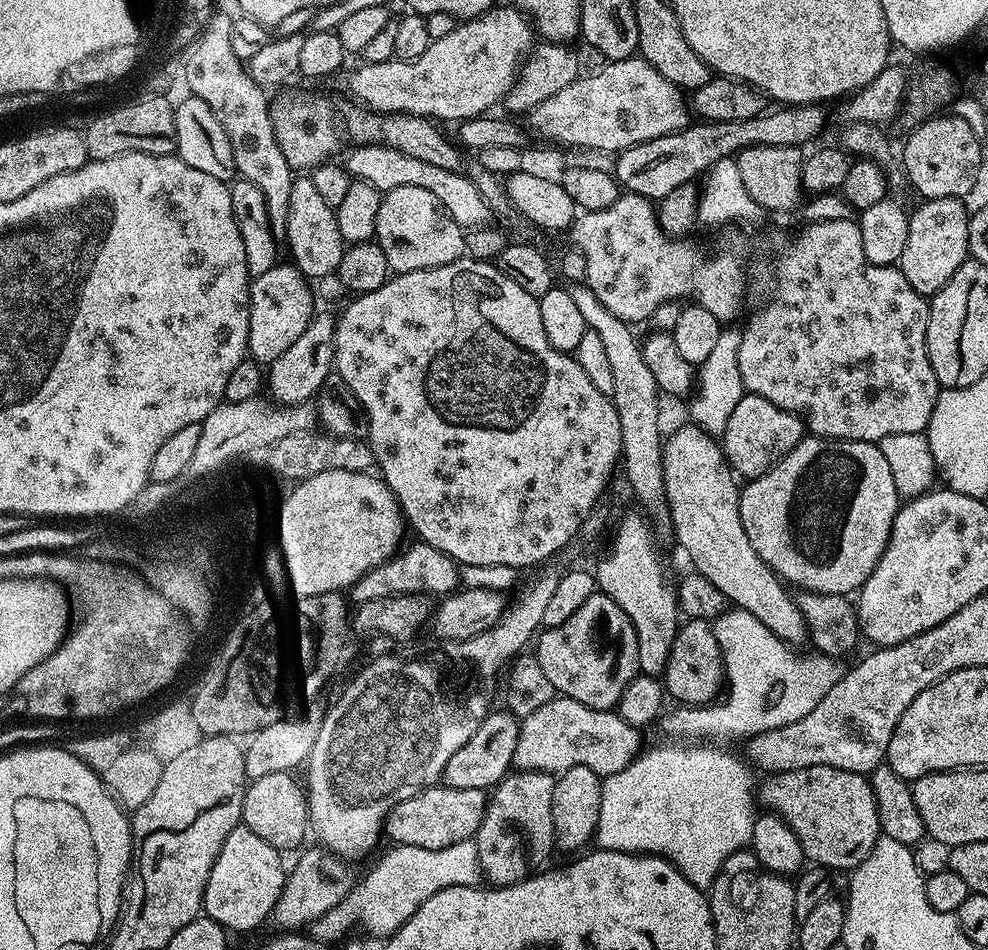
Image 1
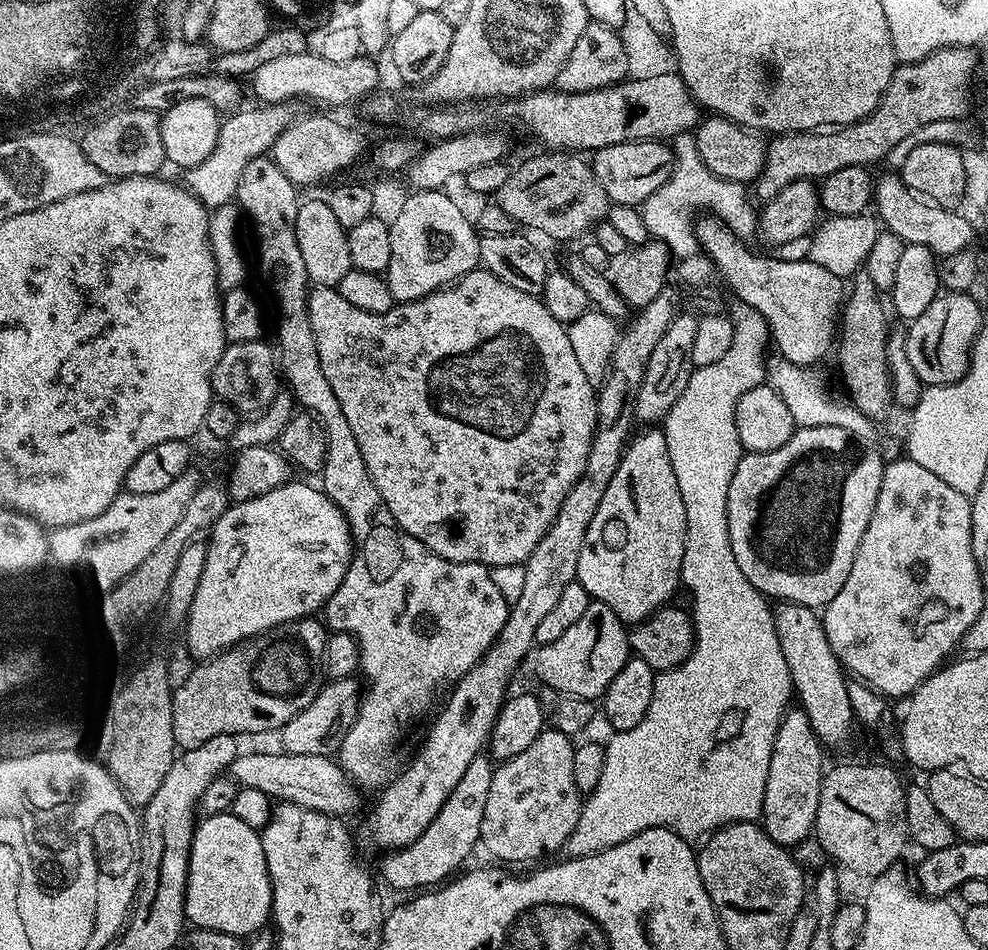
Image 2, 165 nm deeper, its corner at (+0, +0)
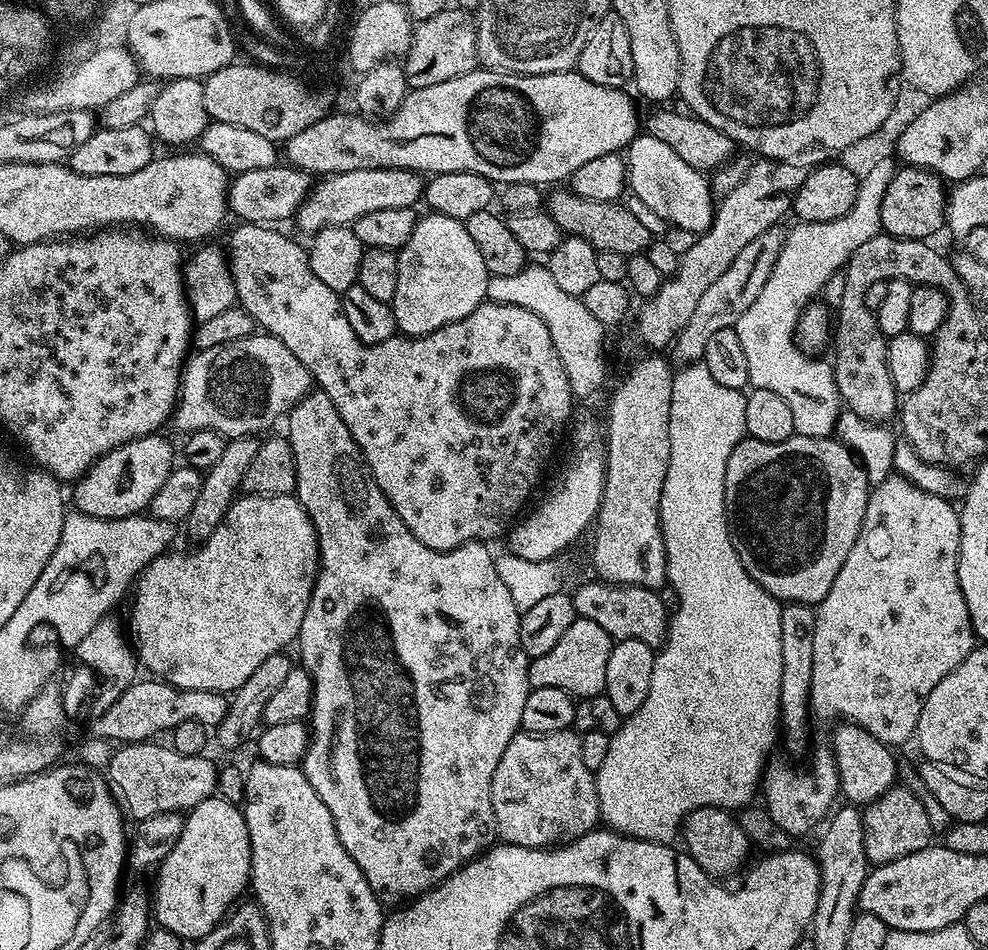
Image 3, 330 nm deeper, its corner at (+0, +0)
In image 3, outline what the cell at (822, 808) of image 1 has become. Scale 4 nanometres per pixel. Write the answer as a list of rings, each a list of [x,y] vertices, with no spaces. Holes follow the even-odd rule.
[[[893,786],[873,804],[867,805],[863,813],[864,845],[869,865],[894,862],[906,854],[914,854],[933,843],[934,837],[930,830],[930,822],[926,818],[926,810],[922,810],[922,802],[914,798],[909,788]]]

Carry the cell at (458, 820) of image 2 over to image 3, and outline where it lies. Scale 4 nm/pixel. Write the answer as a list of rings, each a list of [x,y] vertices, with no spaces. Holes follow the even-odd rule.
[[[313,390],[300,397],[286,413],[288,432],[286,439],[296,463],[296,491],[294,493],[306,514],[312,520],[316,541],[320,547],[320,566],[316,573],[314,590],[302,618],[298,637],[300,644],[299,663],[312,675],[312,709],[310,711],[310,735],[308,749],[302,767],[310,786],[314,786],[318,798],[326,802],[330,818],[338,830],[346,854],[358,862],[358,870],[370,882],[370,890],[385,905],[399,905],[423,896],[452,873],[463,868],[469,860],[476,859],[485,850],[493,847],[496,835],[496,819],[492,805],[492,779],[510,738],[521,731],[522,706],[530,691],[528,665],[530,658],[520,645],[520,618],[522,613],[514,606],[502,578],[498,578],[496,556],[484,542],[463,544],[449,552],[439,552],[414,538],[398,518],[392,503],[382,494],[378,482],[374,482],[371,470],[360,455],[360,447],[354,442],[346,422],[334,410],[334,402],[325,392]]]

